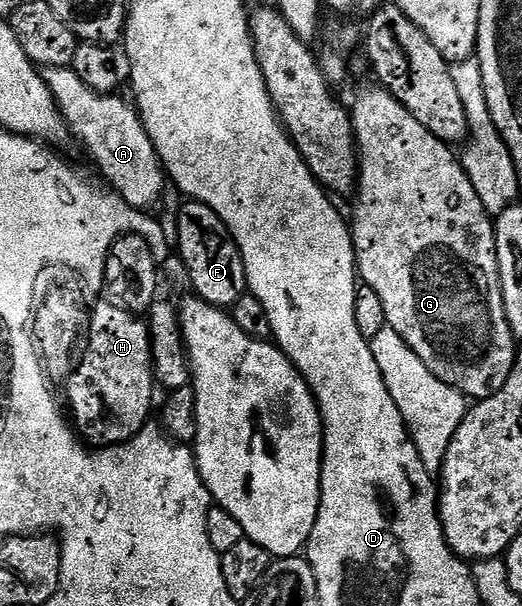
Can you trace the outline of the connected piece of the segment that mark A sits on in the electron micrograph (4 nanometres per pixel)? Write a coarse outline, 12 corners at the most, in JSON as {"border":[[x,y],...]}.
{"border":[[72,67],[43,77],[72,139],[130,208],[167,177],[136,109]]}

